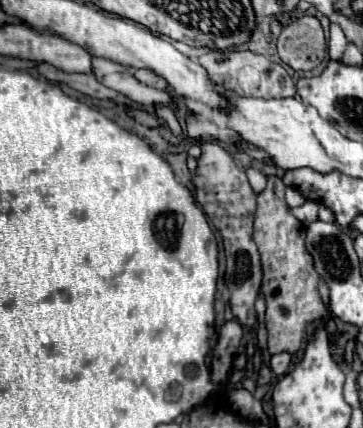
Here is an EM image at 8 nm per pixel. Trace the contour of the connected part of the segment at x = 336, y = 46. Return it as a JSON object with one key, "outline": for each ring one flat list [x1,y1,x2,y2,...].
{"outline":[[331,22,329,24,329,56,333,58,333,60,341,60,341,56,343,56,343,50,345,50,345,46,347,46,347,40,345,40,345,34,343,34,343,30,339,28,339,24,335,24,335,22]]}

